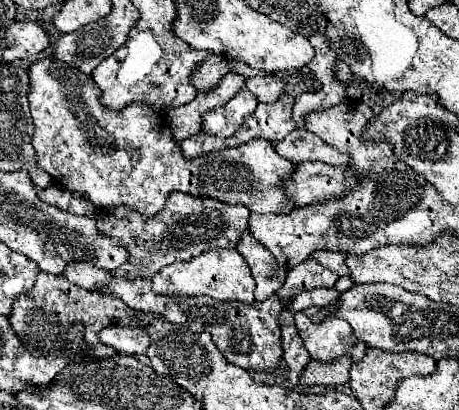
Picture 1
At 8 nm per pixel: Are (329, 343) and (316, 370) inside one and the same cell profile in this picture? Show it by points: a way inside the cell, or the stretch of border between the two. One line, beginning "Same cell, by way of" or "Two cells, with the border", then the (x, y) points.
Two cells, with the border (311, 359), (314, 359), (315, 361), (329, 362), (337, 359), (337, 357), (347, 356), (350, 357), (354, 362)

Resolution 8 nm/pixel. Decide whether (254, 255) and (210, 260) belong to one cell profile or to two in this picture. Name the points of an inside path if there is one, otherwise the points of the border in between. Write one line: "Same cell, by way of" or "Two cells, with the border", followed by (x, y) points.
Two cells, with the border (235, 248), (247, 262), (251, 275), (255, 280), (254, 301)

